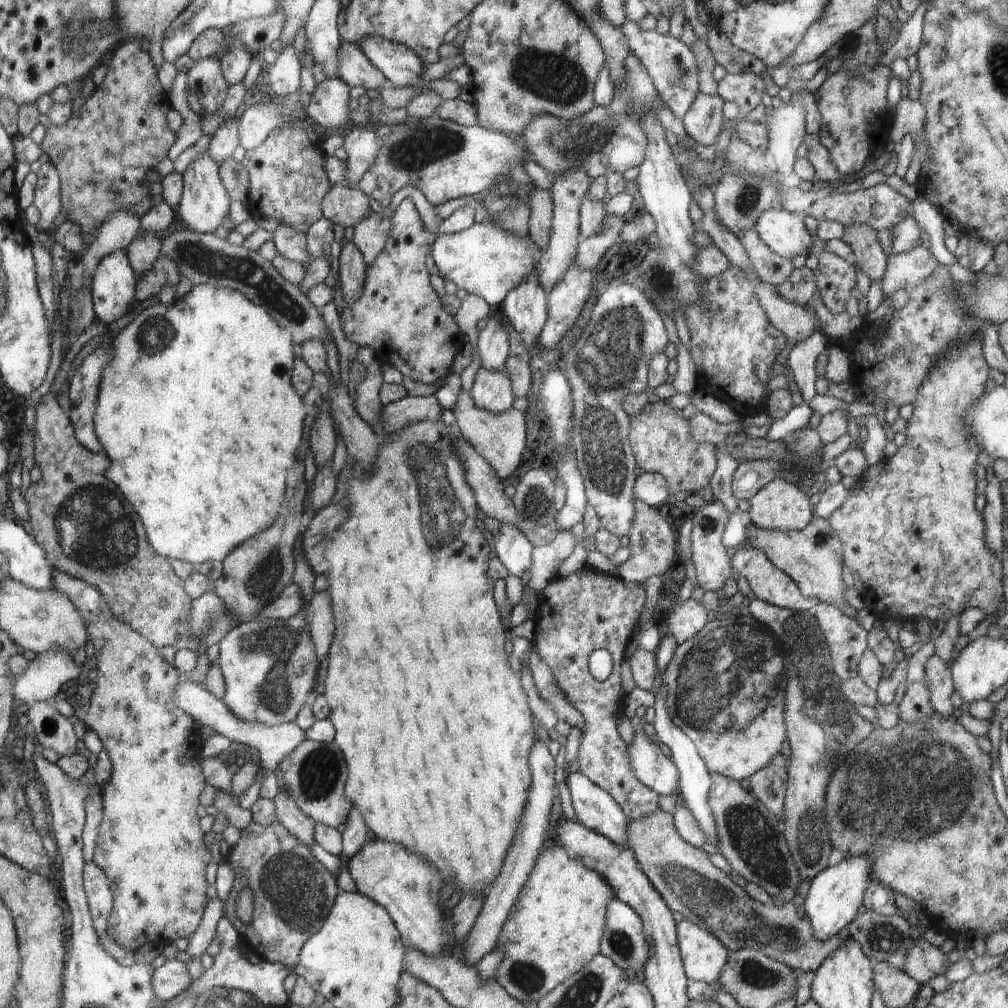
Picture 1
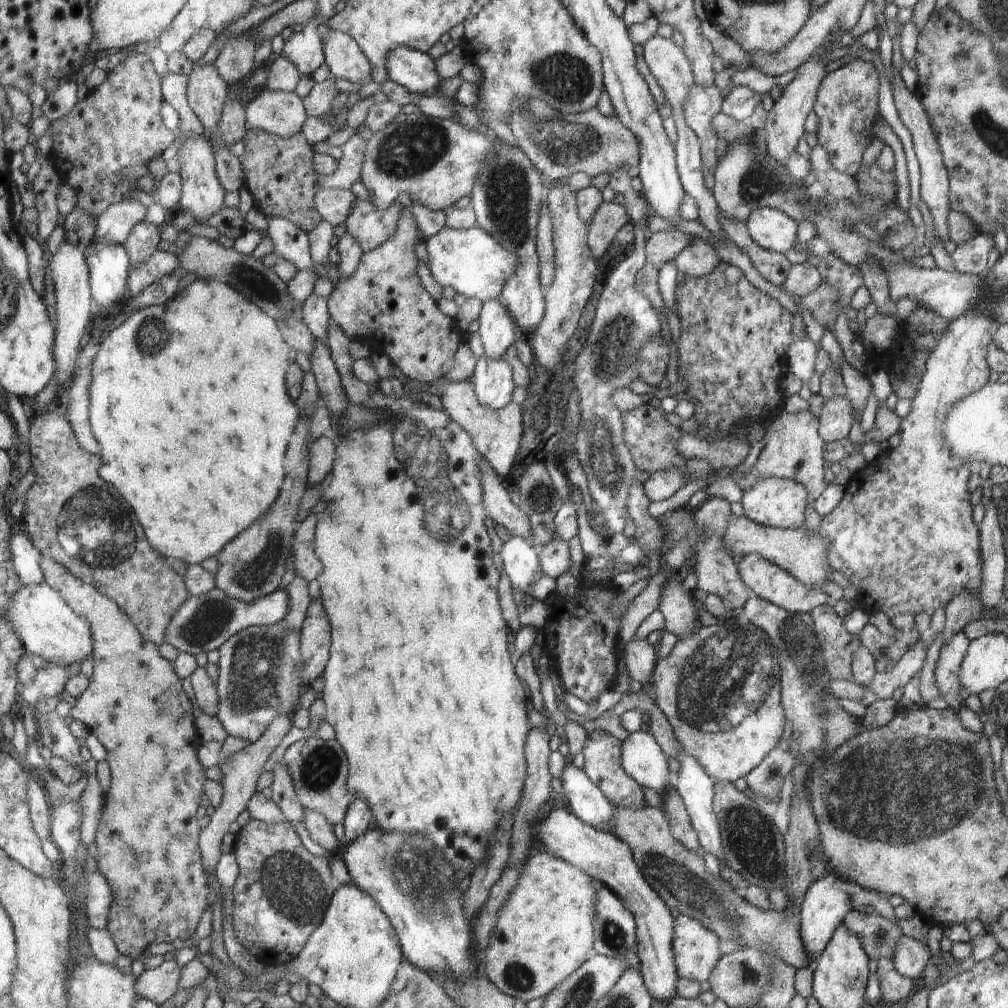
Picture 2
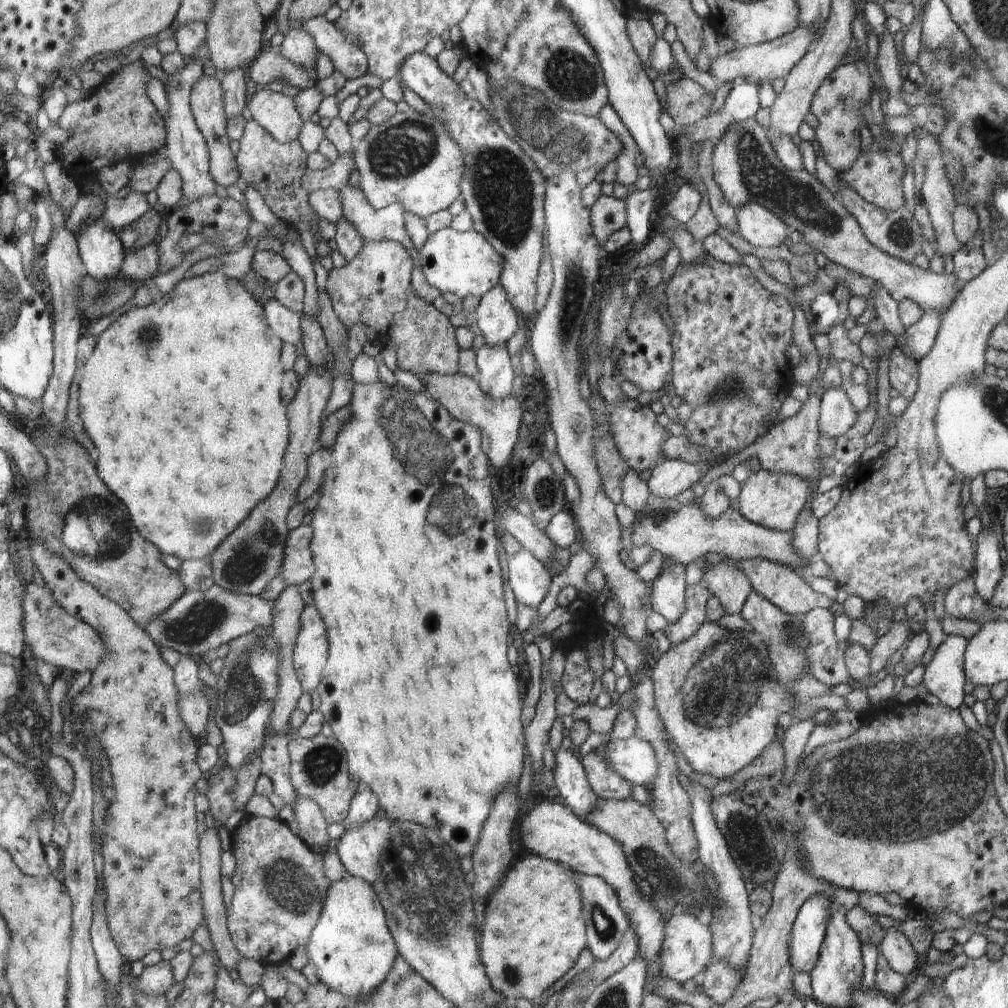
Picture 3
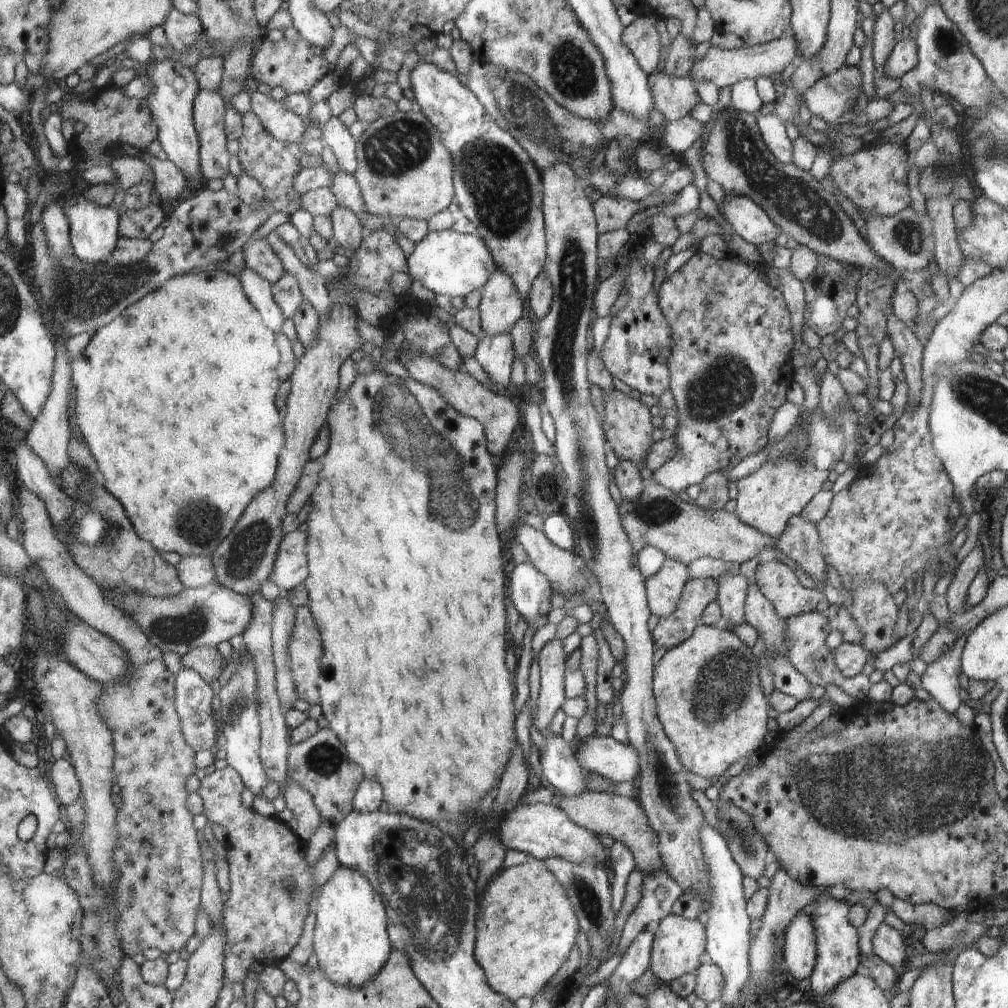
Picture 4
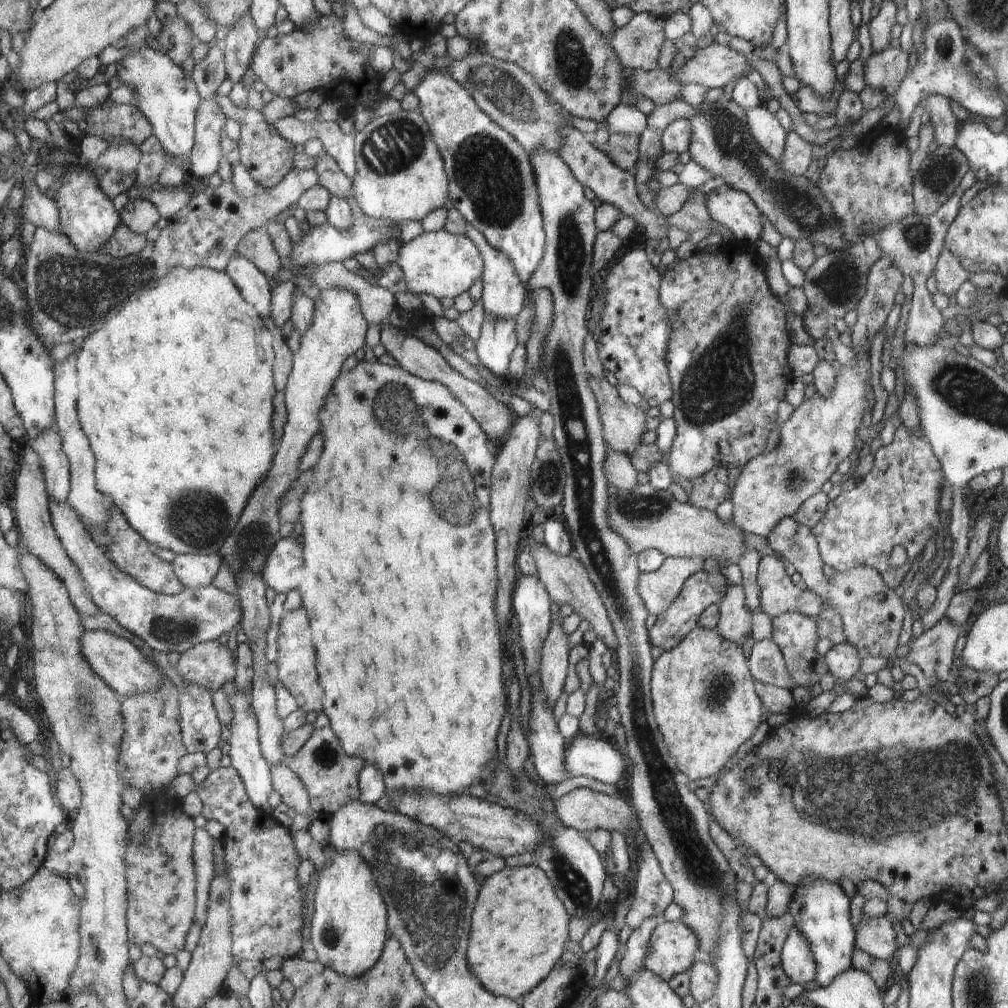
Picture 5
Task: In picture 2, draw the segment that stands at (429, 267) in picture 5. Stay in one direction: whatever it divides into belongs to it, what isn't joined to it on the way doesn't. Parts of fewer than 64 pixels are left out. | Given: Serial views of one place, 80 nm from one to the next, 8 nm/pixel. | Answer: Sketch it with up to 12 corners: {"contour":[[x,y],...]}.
{"contour":[[488,231],[424,242],[432,278],[466,299],[500,298],[522,260]]}

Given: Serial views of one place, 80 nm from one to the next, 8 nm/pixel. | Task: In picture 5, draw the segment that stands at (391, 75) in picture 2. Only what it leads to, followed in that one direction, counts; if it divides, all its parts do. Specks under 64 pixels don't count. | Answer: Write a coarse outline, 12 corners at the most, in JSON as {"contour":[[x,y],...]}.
{"contour":[[457,79],[414,94],[454,208],[523,284],[545,252],[530,152]]}

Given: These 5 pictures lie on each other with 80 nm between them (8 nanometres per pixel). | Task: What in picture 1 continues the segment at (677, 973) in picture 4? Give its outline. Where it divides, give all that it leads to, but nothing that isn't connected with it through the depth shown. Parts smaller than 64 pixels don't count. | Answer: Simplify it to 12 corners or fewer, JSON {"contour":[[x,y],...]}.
{"contour":[[682,919],[677,941],[688,980],[718,980],[728,950]]}

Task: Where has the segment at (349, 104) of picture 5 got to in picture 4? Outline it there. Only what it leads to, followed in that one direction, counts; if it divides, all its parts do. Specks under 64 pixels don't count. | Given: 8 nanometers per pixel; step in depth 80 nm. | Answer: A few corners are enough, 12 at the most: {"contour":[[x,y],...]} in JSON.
{"contour":[[263,37],[251,58],[258,82],[304,93],[334,71],[302,38]]}

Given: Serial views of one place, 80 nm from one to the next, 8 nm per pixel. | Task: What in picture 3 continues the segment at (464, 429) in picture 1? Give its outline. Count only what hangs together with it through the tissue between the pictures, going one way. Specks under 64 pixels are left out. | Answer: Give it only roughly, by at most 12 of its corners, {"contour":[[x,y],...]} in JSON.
{"contour":[[426,374],[426,395],[480,428],[490,464],[506,466],[522,408],[464,374]]}

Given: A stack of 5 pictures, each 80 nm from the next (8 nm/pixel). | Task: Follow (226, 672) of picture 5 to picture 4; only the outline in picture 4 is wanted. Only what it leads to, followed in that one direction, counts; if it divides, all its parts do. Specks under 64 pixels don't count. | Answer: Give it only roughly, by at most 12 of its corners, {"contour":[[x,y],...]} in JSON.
{"contour":[[218,647],[195,648],[183,657],[186,669],[204,682],[222,678],[228,661]]}

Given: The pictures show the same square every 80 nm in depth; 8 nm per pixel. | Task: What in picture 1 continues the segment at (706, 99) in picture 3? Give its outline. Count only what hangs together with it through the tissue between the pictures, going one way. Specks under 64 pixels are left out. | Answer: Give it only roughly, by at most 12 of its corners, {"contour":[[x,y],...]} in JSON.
{"contour":[[698,93],[684,115],[694,142],[715,144],[723,129],[723,98]]}

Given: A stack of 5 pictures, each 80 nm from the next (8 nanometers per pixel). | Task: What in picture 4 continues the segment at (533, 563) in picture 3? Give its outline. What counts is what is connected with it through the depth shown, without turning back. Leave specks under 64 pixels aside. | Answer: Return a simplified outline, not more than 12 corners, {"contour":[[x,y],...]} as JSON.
{"contour":[[529,560],[509,596],[534,634],[551,622],[551,586]]}

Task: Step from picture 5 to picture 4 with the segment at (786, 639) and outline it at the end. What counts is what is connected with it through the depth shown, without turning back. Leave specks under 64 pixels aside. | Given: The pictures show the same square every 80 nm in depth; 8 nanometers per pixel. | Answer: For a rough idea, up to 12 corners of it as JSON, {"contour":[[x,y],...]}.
{"contour":[[823,613],[786,619],[787,659],[812,686],[850,680],[826,647]]}

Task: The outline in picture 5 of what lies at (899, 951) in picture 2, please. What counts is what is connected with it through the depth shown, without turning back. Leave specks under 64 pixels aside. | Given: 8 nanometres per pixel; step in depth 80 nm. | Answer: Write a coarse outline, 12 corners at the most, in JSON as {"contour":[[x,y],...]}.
{"contour":[[884,915],[861,920],[856,946],[893,964],[896,933]]}

